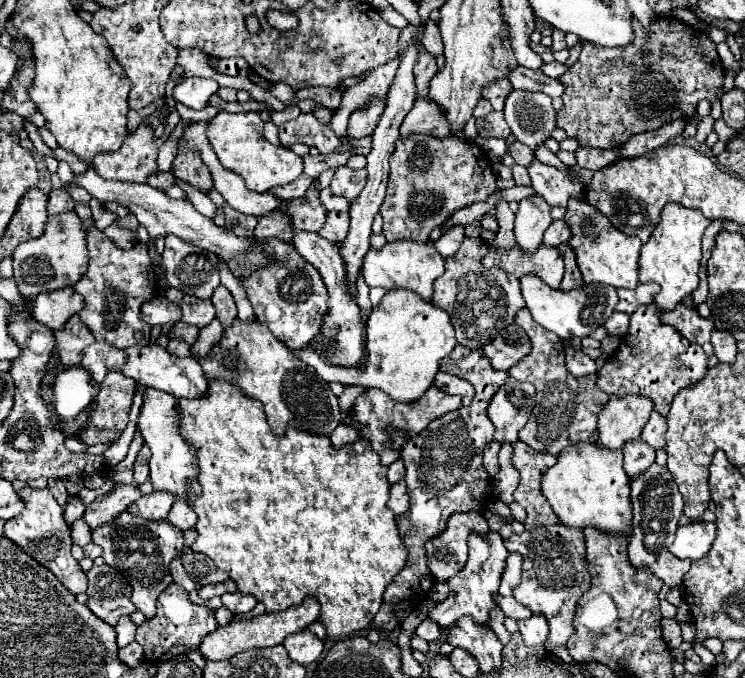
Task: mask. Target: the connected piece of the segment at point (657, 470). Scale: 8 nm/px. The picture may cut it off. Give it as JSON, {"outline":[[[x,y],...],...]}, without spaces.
{"outline":[[[653,464],[639,478],[631,480],[631,504],[633,504],[633,538],[629,542],[629,560],[635,568],[649,568],[659,580],[669,588],[677,588],[683,582],[683,576],[689,572],[691,562],[679,560],[673,556],[665,542],[673,542],[677,520],[683,512],[683,496],[673,482],[673,476],[667,468]]]}

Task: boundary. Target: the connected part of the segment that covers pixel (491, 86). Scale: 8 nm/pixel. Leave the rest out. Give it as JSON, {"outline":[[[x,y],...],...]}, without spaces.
{"outline":[[[505,78],[505,80],[489,82],[489,84],[485,84],[485,88],[481,90],[483,98],[491,102],[493,110],[503,110],[503,104],[505,104],[505,98],[507,98],[509,92],[511,92],[511,84],[509,84],[507,78]]]}

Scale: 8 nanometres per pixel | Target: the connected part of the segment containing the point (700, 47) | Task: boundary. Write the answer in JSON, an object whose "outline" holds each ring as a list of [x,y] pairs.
{"outline":[[[659,16],[653,20],[651,24],[651,30],[649,34],[645,36],[643,34],[643,28],[641,24],[635,20],[633,22],[635,26],[635,40],[625,46],[625,48],[601,48],[601,46],[595,46],[595,44],[589,44],[589,42],[583,42],[583,50],[581,50],[581,56],[579,60],[569,68],[567,74],[563,74],[559,80],[565,84],[565,94],[563,94],[563,108],[557,112],[557,128],[563,128],[567,132],[567,136],[573,136],[579,140],[581,146],[589,146],[589,148],[617,148],[621,144],[625,144],[633,134],[639,134],[639,132],[647,132],[647,130],[655,130],[663,124],[669,124],[677,118],[691,118],[693,112],[695,112],[695,106],[699,100],[709,100],[713,102],[717,96],[723,94],[723,70],[717,66],[721,64],[719,60],[719,54],[717,54],[717,44],[709,40],[709,36],[705,36],[705,32],[697,32],[697,30],[691,30],[691,26],[679,22],[677,18],[671,18],[671,16]]]}

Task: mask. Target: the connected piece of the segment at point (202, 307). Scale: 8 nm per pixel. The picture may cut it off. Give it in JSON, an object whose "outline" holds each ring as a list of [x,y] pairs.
{"outline":[[[167,288],[167,300],[175,302],[181,306],[183,310],[183,322],[187,324],[195,324],[199,328],[211,324],[211,320],[215,318],[215,308],[211,304],[211,300],[197,300],[181,290],[175,290],[175,288]]]}

